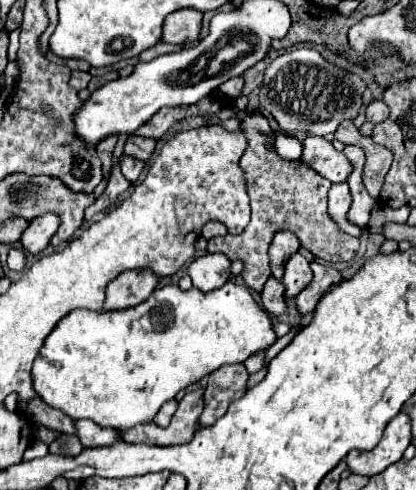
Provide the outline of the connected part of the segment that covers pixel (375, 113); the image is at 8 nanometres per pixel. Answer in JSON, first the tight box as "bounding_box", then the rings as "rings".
{"bounding_box":[367,101,389,125],"rings":[[[373,101],[371,105],[367,105],[367,119],[369,119],[371,123],[377,125],[377,123],[385,121],[387,115],[389,115],[389,107],[387,107],[383,101]]]}

